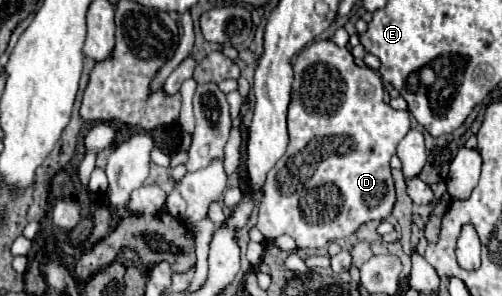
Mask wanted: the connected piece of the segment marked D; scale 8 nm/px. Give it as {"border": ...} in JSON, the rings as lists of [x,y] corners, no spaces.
{"border":[[[330,40],[308,44],[294,58],[292,66],[294,84],[288,108],[290,144],[286,154],[276,162],[266,178],[256,226],[268,240],[288,234],[296,240],[298,248],[316,250],[338,238],[348,238],[370,220],[384,220],[392,214],[396,204],[396,192],[390,174],[390,158],[392,154],[396,154],[398,142],[410,130],[410,114],[408,110],[400,112],[386,104],[382,100],[382,78],[370,68],[356,66],[350,50],[338,48]]]}

